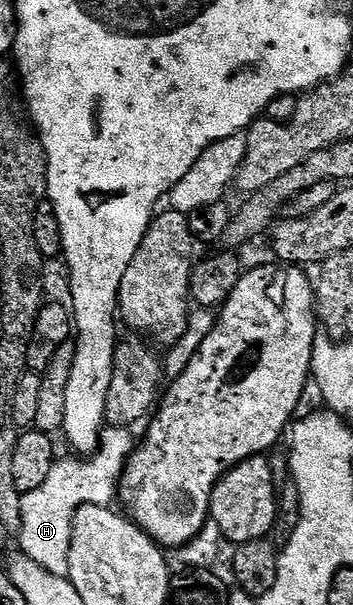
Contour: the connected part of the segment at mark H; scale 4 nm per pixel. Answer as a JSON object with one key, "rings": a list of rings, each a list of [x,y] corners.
{"rings":[[[106,425],[102,434],[98,436],[98,449],[94,453],[89,454],[85,459],[74,459],[78,461],[55,460],[47,481],[42,486],[36,487],[36,491],[22,494],[22,502],[20,503],[20,515],[22,516],[21,552],[36,563],[40,563],[40,567],[44,567],[44,571],[50,571],[52,575],[69,578],[72,527],[74,526],[76,511],[85,505],[109,506],[110,500],[115,500],[118,497],[118,486],[122,484],[122,473],[126,470],[126,465],[130,462],[130,457],[136,448],[136,437],[134,441],[132,434],[130,429]]]}

